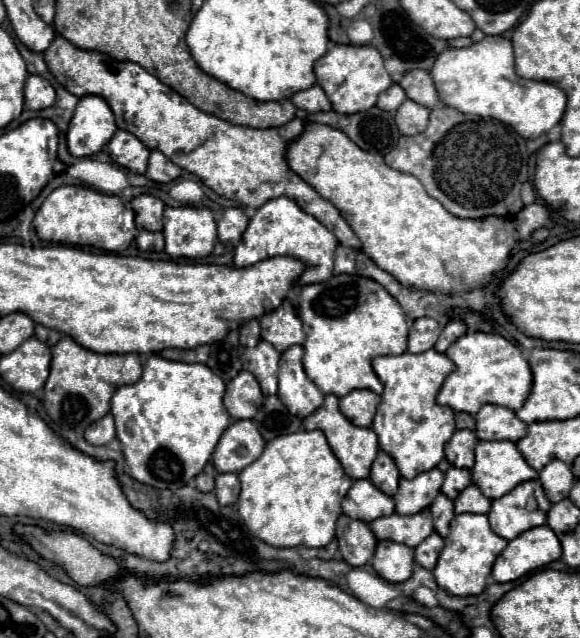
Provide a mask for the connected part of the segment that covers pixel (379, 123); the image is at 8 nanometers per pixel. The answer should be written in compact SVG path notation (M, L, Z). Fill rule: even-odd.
M376 106L370 108L368 112L358 112L358 114L350 114L350 116L344 116L344 114L338 114L338 112L318 112L318 114L308 114L308 118L304 118L304 120L294 118L292 120L292 142L304 132L304 122L326 124L326 126L332 126L336 130L342 130L352 142L356 142L358 148L362 148L366 152L372 152L372 154L380 154L380 156L386 156L386 152L390 152L398 144L398 138L400 138L400 132L398 132L396 122L394 122L394 114L384 112Z

